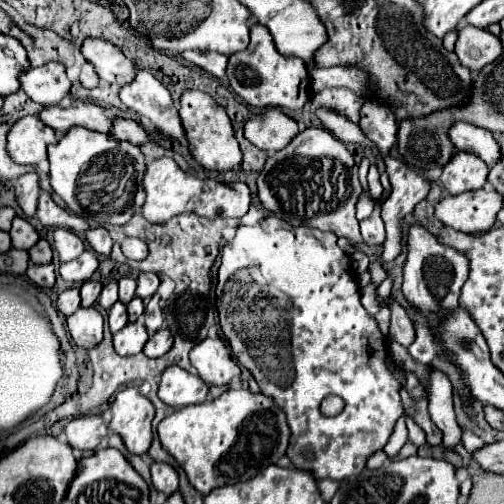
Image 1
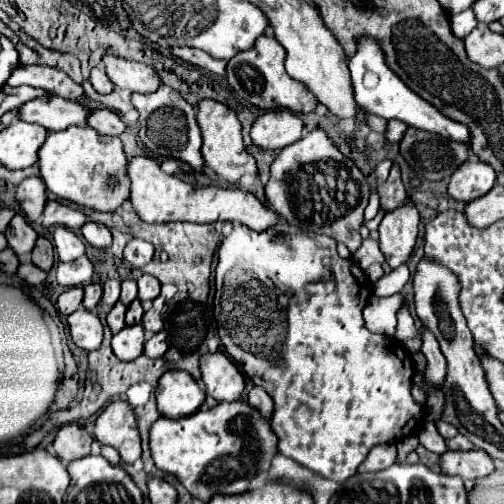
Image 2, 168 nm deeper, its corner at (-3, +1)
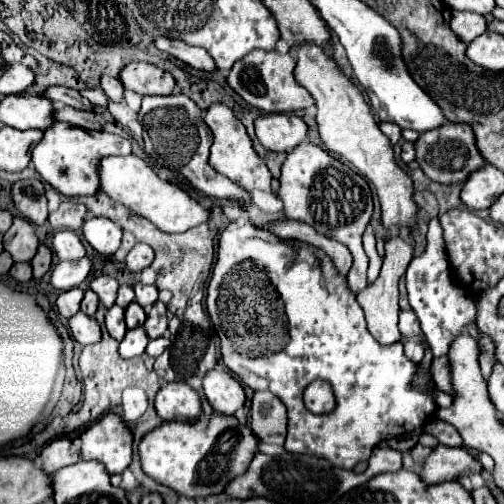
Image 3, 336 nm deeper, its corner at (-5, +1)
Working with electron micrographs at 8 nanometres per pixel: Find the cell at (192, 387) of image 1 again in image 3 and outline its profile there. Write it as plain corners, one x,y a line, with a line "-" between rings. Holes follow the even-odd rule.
182,381
166,383
156,395
156,411
162,421
196,421
202,413
200,395

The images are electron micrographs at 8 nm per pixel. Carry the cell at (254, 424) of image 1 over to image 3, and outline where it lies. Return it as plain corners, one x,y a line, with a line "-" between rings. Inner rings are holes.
214,413
208,421
198,419
196,423
166,421
154,431
146,433
138,445
142,469
158,483
174,489
178,495
206,499
218,497
226,491
226,485
246,473
254,453
258,451
258,437
246,425
234,425
234,415

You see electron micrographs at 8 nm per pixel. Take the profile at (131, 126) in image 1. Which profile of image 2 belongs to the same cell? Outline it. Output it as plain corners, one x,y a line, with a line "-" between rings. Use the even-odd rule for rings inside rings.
104,107
92,109
86,123
88,127
96,129
100,135
120,135
126,129
126,125
120,121
120,117
114,111

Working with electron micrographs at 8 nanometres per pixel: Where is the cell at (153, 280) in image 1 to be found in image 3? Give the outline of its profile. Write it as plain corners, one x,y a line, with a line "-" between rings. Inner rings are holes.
136,283
134,291
136,291
136,303
140,303
142,307
150,307
152,303
158,301
158,289
156,289
156,285

